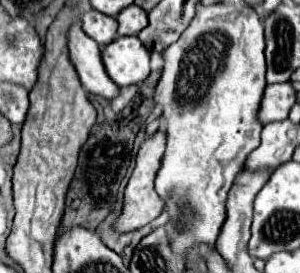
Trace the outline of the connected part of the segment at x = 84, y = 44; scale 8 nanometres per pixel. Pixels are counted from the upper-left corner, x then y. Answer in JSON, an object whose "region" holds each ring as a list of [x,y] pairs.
{"region":[[[74,20],[68,32],[68,52],[70,52],[70,62],[74,64],[80,82],[88,92],[108,100],[118,96],[120,88],[108,78],[104,70],[98,42],[82,32],[82,24],[78,20]]]}

